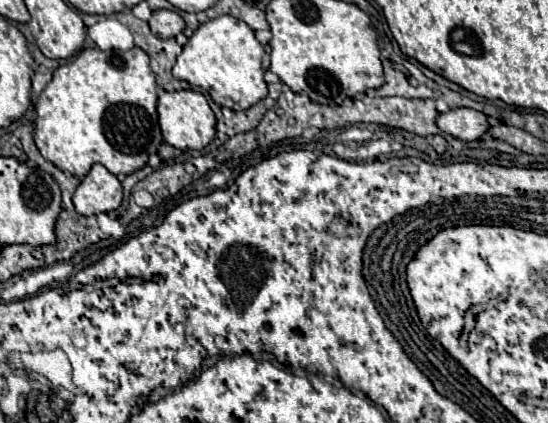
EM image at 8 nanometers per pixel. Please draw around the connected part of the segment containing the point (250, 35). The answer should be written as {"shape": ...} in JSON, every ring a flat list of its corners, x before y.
{"shape":[[218,16,214,20,208,20,202,24,186,42,182,54,178,56,178,64,172,68,172,74,180,80,186,80,194,86,200,86,206,90,212,100,218,106,228,106,230,110,246,110,260,102,266,96,266,82,264,82,264,70,262,70,262,56,264,56,264,46,254,38,254,32,250,26,242,20,234,20,234,16]]}

